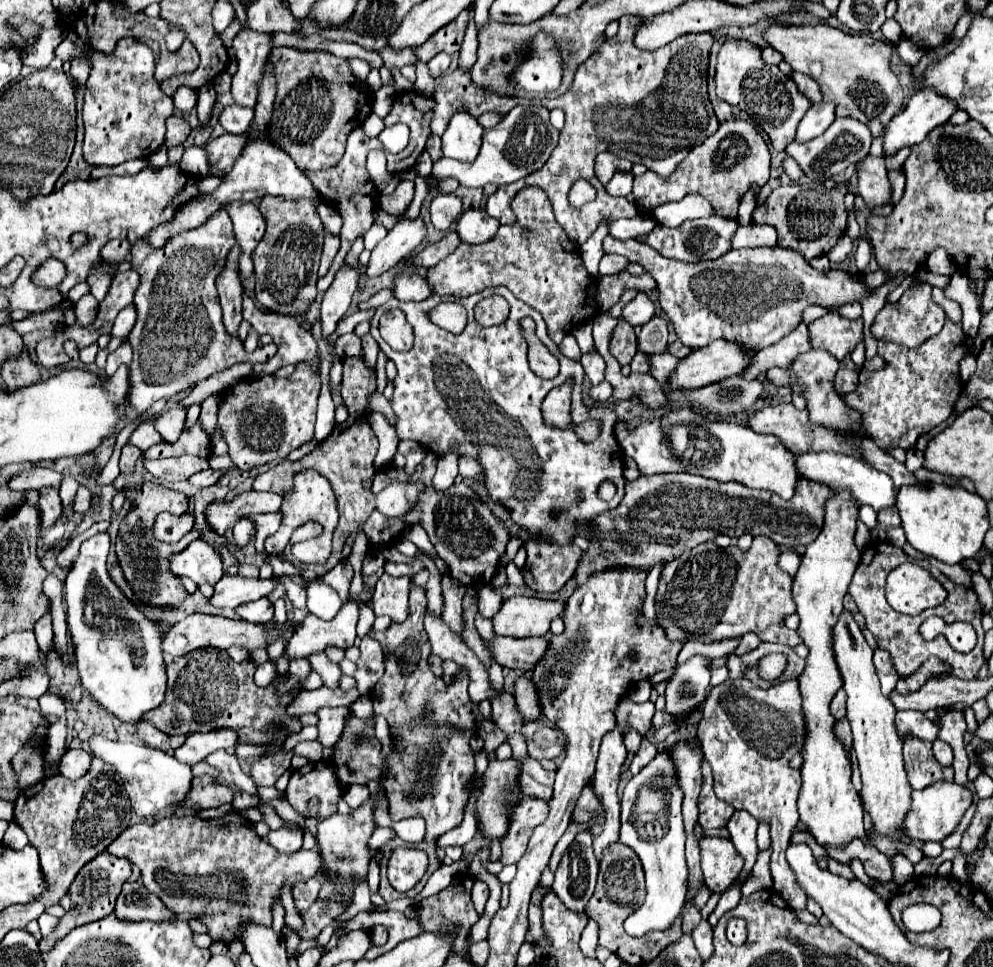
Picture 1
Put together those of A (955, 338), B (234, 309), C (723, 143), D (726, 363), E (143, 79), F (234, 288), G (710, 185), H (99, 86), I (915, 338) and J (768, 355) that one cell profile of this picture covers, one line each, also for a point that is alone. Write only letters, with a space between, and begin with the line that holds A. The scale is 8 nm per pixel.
A
B F
C G
D
E H
I
J

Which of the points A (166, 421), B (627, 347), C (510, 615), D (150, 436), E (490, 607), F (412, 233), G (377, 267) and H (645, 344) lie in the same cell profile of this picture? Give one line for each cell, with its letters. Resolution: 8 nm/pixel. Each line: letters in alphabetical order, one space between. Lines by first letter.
A
B
C
D
E
F G
H

